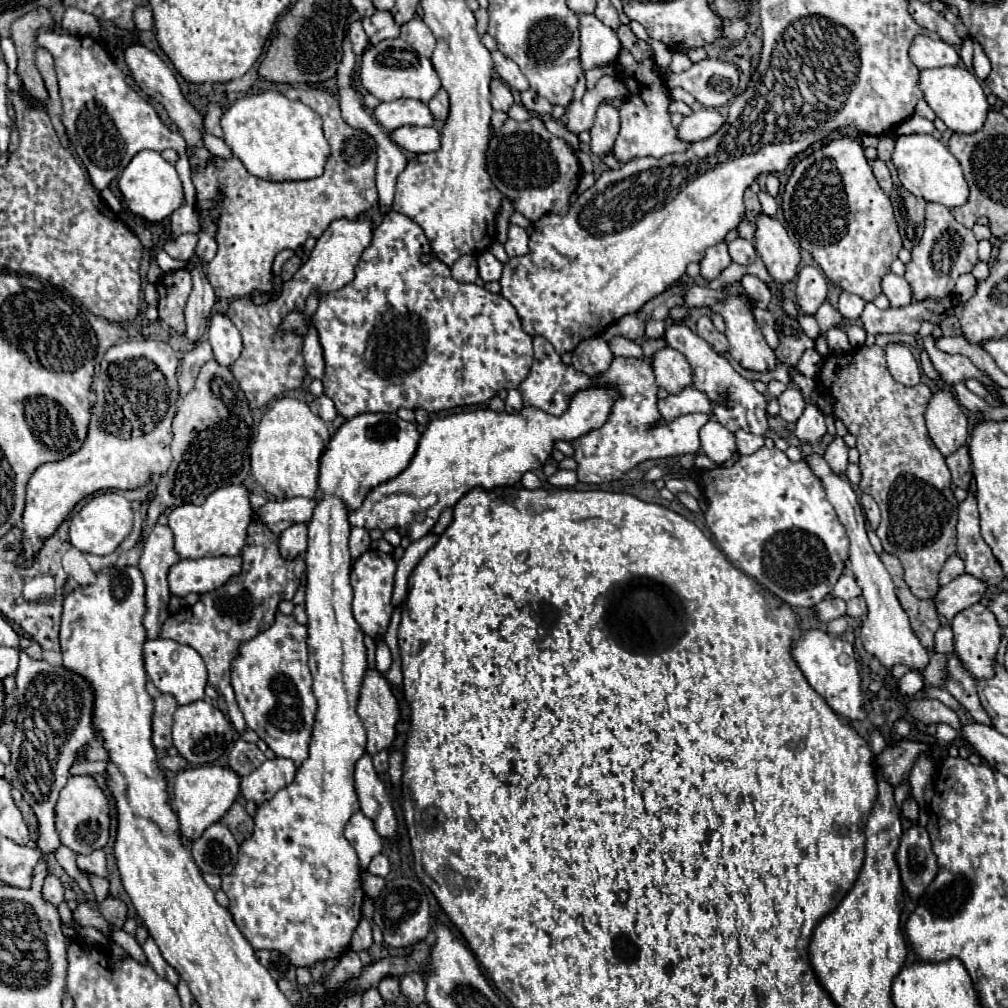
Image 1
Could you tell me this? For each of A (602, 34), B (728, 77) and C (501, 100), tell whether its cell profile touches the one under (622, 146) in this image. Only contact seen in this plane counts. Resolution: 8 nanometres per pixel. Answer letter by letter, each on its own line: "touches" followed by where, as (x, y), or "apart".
A: touches (621, 46)
B: touches (664, 83)
C: apart

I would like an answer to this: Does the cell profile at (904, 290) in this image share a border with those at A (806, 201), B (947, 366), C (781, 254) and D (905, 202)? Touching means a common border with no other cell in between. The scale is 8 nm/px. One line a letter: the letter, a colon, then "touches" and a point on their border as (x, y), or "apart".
A: touches (882, 281)
B: apart
C: apart
D: apart

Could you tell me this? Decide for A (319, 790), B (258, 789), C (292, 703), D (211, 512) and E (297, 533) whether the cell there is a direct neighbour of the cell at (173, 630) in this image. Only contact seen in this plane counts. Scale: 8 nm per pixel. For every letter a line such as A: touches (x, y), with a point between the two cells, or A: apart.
A: touches (305, 564)
B: apart
C: touches (230, 669)
D: touches (247, 535)
E: touches (283, 556)

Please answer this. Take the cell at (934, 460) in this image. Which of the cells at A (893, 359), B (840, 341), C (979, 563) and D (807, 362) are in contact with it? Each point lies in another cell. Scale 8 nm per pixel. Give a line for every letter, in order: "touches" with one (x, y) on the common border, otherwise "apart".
A: touches (892, 375)
B: touches (844, 353)
C: touches (955, 528)
D: touches (820, 368)

